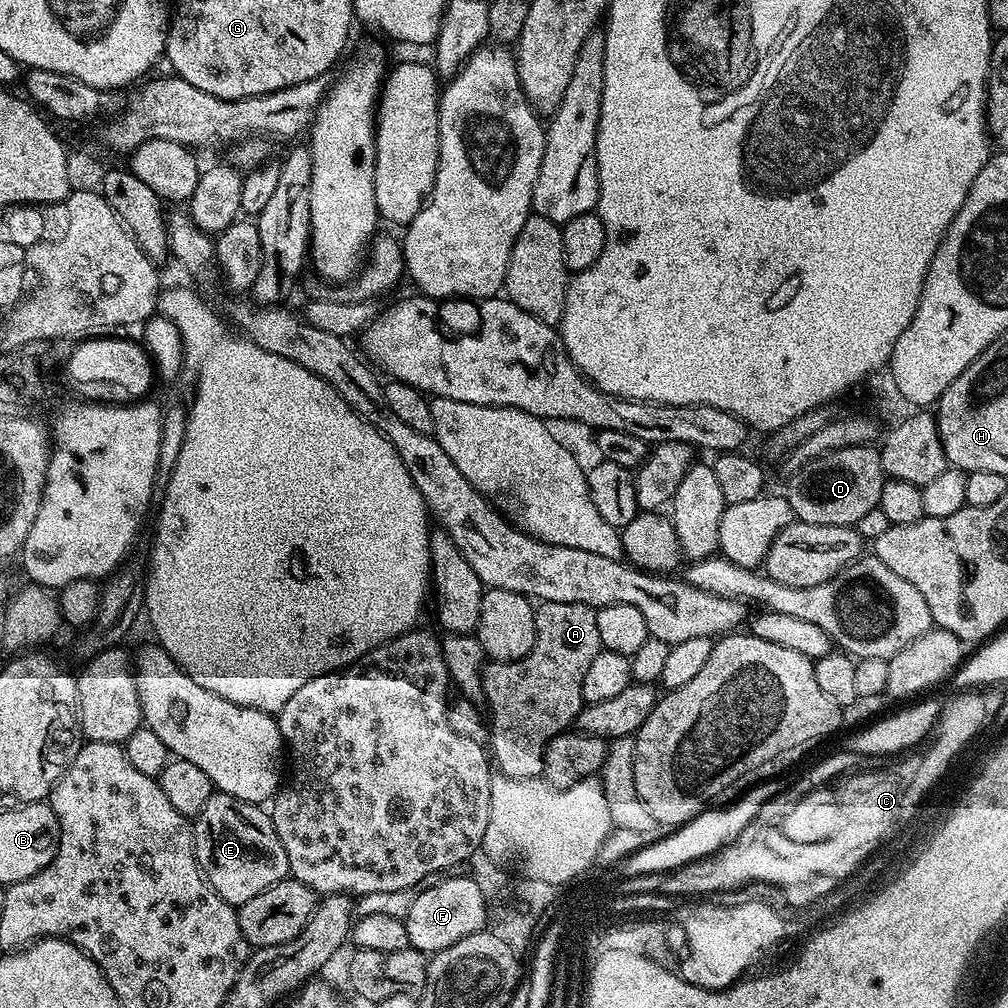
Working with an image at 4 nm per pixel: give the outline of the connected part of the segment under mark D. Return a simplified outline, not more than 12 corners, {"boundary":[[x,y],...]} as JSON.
{"boundary":[[863,444],[791,473],[799,523],[846,528],[877,508],[886,477]]}

